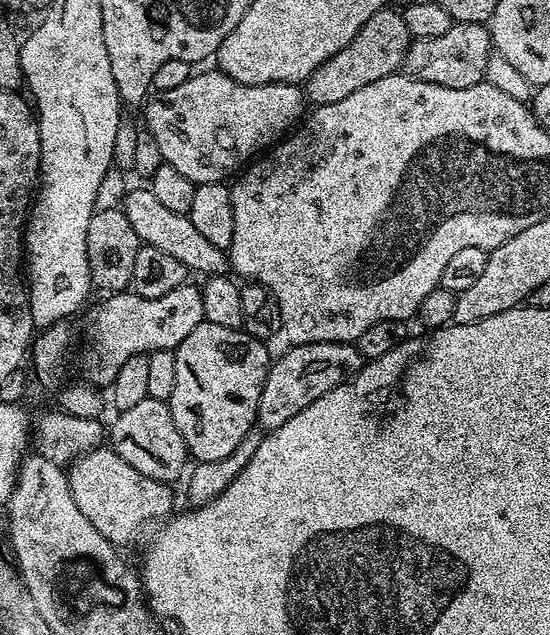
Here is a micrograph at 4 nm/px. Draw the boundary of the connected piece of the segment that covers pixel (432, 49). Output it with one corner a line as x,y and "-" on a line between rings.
453,22
450,29
442,37
422,37
413,39
404,58
403,70
414,79
421,79
434,85
442,85
446,89
470,89
470,85
485,82
488,74
488,62
494,54
491,30
483,23

